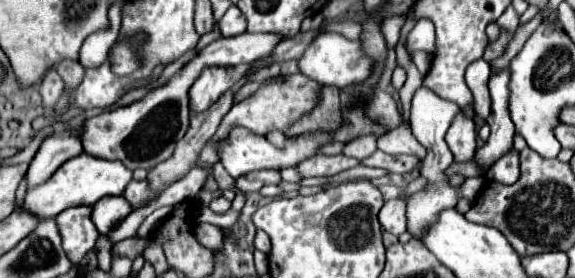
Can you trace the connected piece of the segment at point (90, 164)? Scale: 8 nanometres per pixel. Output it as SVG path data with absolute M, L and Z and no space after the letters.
M80 154L74 156L70 160L66 160L56 172L54 176L50 176L48 182L42 182L42 186L34 186L26 190L26 196L20 204L20 210L46 220L46 218L56 218L56 214L60 214L66 208L72 206L80 206L80 204L96 204L100 198L104 196L120 196L124 192L124 188L128 186L128 182L132 180L132 172L122 166L122 162L118 160L102 160L102 158L94 158L90 154Z

